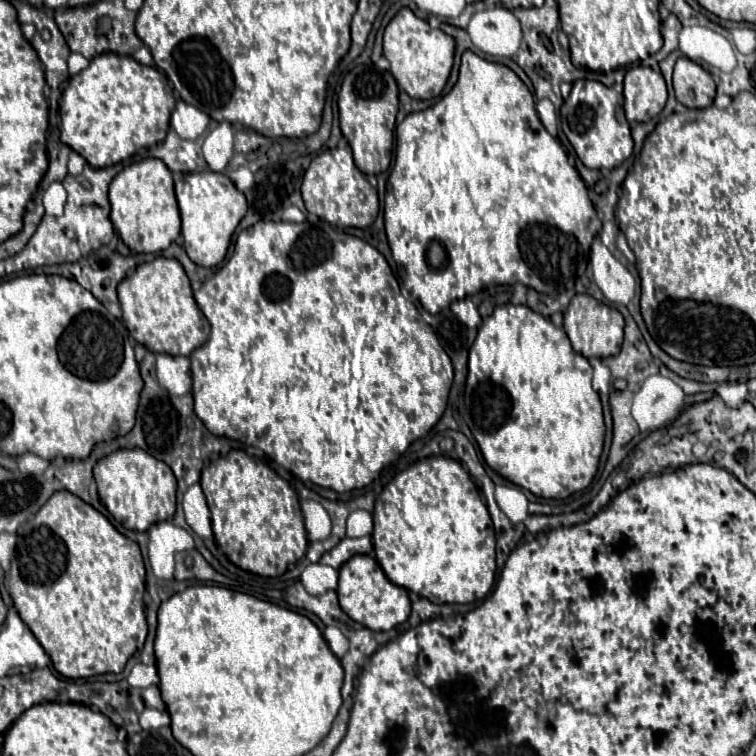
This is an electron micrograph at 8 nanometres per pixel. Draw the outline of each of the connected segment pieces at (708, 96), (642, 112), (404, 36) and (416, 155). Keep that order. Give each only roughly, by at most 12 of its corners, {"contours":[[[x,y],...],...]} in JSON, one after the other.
{"contours":[[[685,56],[675,62],[673,90],[687,108],[715,100],[711,74]],[[649,66],[625,74],[629,122],[655,118],[667,102],[661,72]],[[401,8],[383,54],[411,98],[437,98],[455,40]],[[467,50],[397,126],[387,242],[431,314],[565,292],[601,220],[517,74]]]}

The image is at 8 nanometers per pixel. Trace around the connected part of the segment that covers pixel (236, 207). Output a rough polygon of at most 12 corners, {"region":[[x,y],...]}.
{"region":[[181,174],[183,248],[217,266],[247,212],[225,174]]}

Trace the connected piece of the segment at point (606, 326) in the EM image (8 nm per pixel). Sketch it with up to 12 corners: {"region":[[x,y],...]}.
{"region":[[577,294],[565,332],[585,358],[621,350],[619,310]]}

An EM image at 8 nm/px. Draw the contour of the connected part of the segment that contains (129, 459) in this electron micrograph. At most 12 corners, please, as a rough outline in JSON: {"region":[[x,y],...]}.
{"region":[[141,448],[99,458],[101,502],[145,532],[175,514],[171,468]]}

